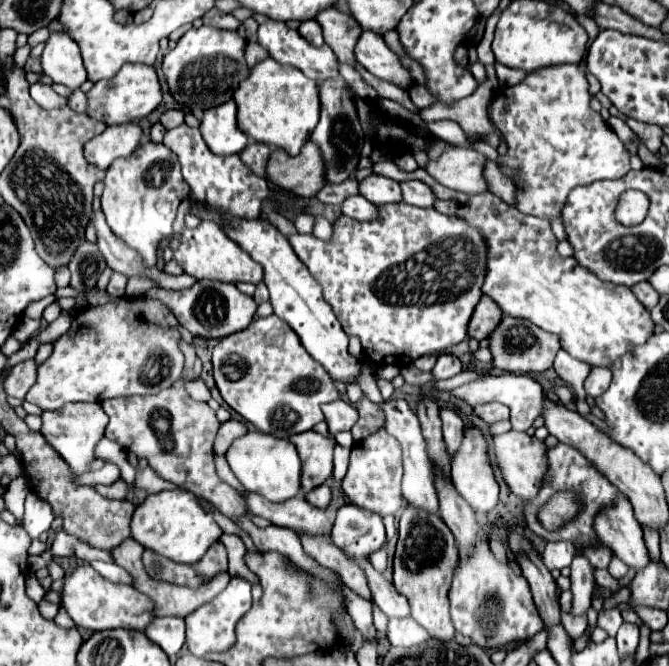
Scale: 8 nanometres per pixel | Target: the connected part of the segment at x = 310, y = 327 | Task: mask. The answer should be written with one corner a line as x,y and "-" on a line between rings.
195,201
191,205
189,213
199,217
201,221
219,223
229,239
233,239
239,247
243,247
251,255
251,259
255,259
257,263
263,265
263,269
265,269
263,283
269,289
275,315
291,325
291,329
299,335
307,353
313,355
313,359
327,369
331,379
341,381
345,385
357,383
357,377
361,375
361,361
357,361
349,353
349,337
341,329
333,309
327,307
327,303
321,295
319,283
311,277
307,267
299,261
299,257
295,255
287,237
283,233
279,233
279,229
269,219
263,219
263,217
257,217
257,219
231,217
231,223
225,225
221,213
215,213
209,207
199,207

